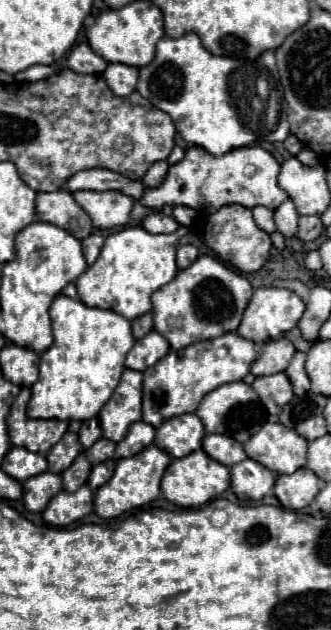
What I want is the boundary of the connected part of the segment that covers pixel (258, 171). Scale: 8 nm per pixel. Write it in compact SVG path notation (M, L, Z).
M258 145L232 149L220 157L210 155L202 147L190 147L186 157L168 169L168 175L160 187L146 189L140 203L150 209L162 209L164 205L184 205L204 215L210 215L224 203L244 203L244 207L250 209L256 205L276 209L288 199L286 191L278 187L278 171L278 161Z

